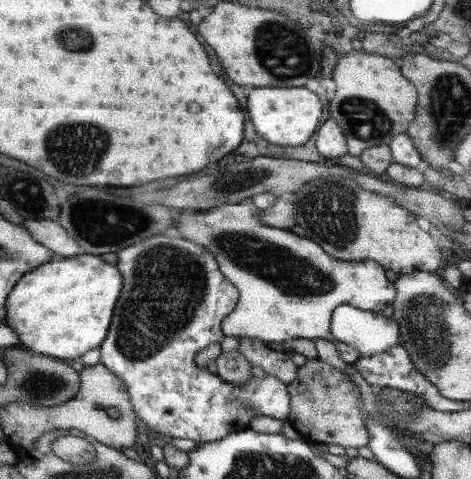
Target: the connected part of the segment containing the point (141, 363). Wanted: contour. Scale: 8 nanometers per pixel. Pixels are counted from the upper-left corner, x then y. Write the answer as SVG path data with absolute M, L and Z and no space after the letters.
M159 234L123 249L116 266L124 276L124 287L117 299L108 337L100 346L100 363L124 380L133 409L153 433L202 444L249 428L252 419L259 415L288 419L291 396L288 384L279 378L266 374L263 378L253 376L245 384L233 384L212 374L207 367L197 366L196 356L201 350L229 336L225 335L223 322L239 301L237 288L221 273L213 252L203 244Z

